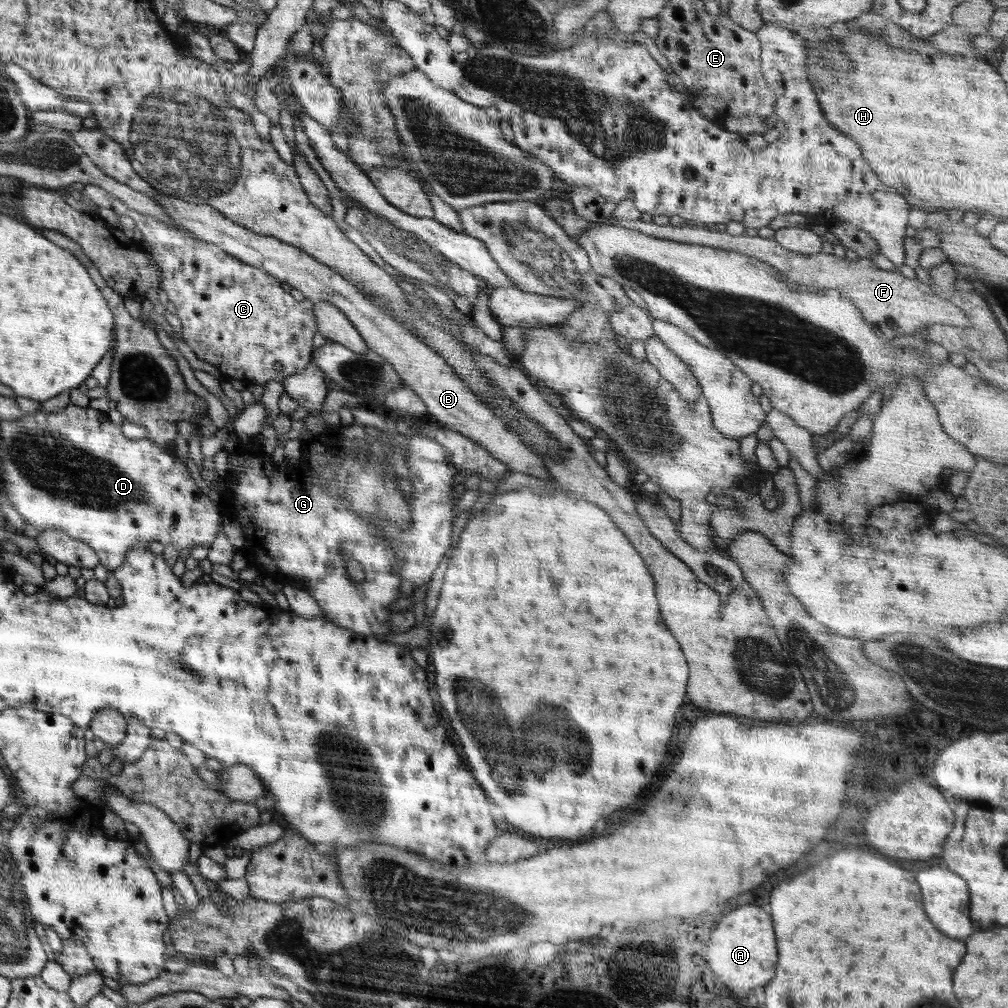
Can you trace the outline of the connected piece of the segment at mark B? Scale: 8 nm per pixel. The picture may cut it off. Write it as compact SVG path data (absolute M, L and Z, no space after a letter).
M155 190L152 198L161 204L165 213L170 215L180 228L188 230L188 233L198 240L214 244L245 264L262 270L274 279L288 283L294 292L302 292L302 295L312 304L328 302L340 310L340 313L344 313L361 334L367 346L392 365L402 383L410 386L422 398L427 406L427 412L437 418L440 425L448 426L453 431L477 442L492 456L507 464L509 470L514 473L524 473L539 479L549 477L544 460L534 454L531 448L522 442L521 436L511 430L502 418L496 416L485 403L481 403L477 396L472 394L464 381L456 377L453 369L440 355L416 338L408 328L394 320L390 314L372 305L372 302L368 301L352 282L338 275L333 268L317 262L306 251L299 250L282 240L254 233L243 225L236 224L211 206L184 202L166 196L160 190Z

